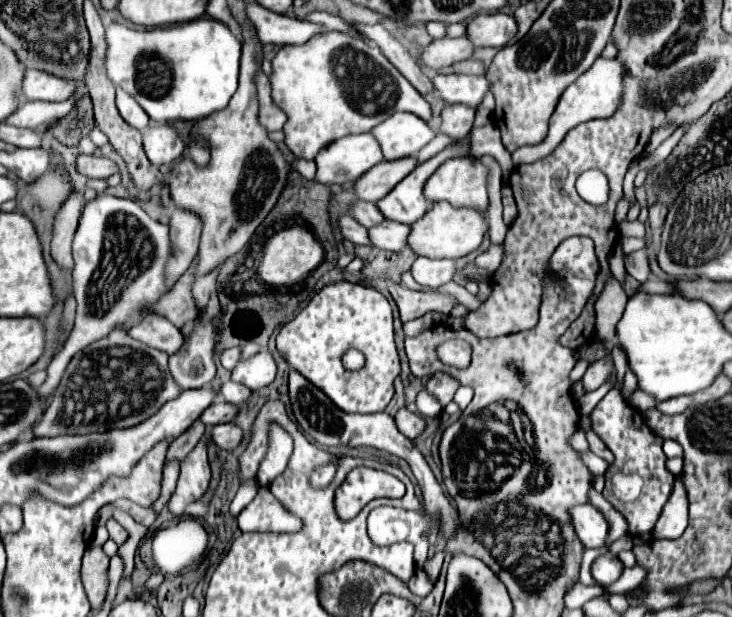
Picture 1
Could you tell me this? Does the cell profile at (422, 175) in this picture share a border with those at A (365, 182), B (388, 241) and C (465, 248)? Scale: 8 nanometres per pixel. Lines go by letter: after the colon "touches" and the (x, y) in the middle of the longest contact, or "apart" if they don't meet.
A: touches (397, 183)
B: touches (396, 221)
C: touches (422, 215)

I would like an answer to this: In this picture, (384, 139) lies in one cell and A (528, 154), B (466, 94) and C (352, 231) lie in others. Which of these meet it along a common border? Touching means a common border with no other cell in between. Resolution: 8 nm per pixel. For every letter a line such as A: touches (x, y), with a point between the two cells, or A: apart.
A: apart
B: apart
C: apart

